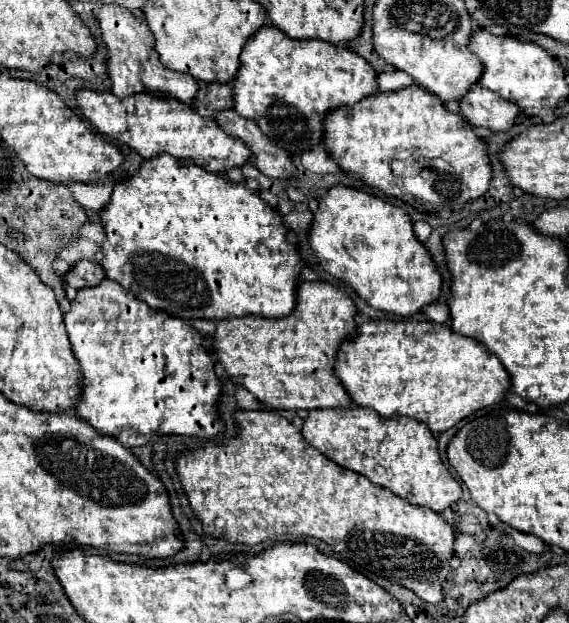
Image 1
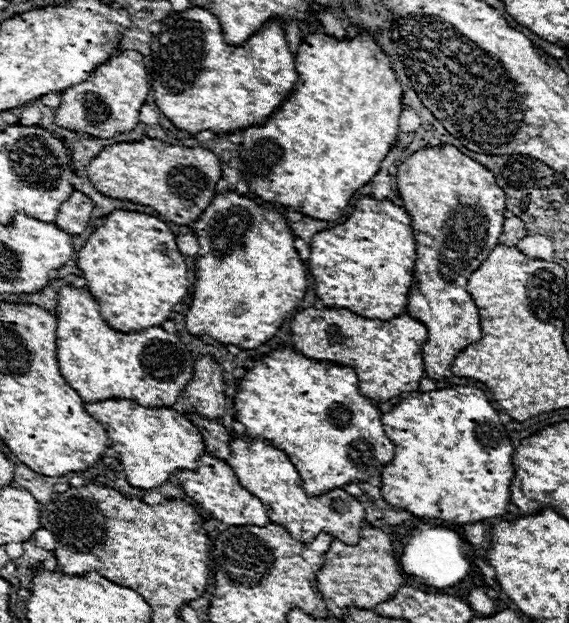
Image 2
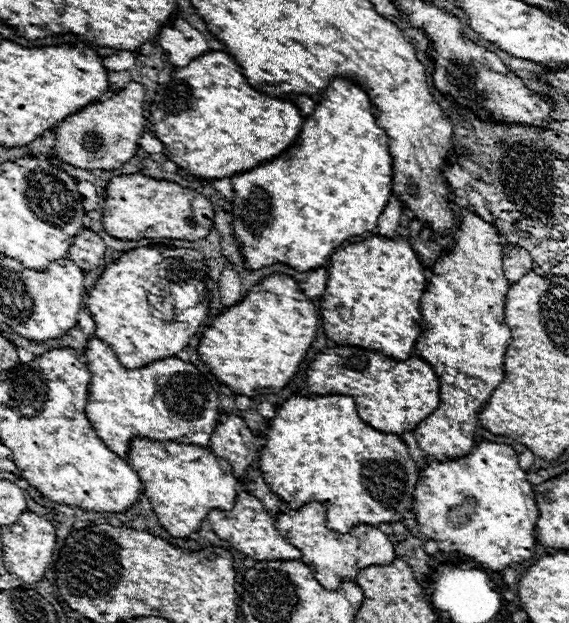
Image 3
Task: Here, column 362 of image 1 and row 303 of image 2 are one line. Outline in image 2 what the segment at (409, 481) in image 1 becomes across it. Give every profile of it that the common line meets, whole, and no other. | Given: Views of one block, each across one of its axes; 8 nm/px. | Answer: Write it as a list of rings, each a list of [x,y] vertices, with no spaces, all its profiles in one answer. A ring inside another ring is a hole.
[[[438,146],[424,148],[414,152],[406,162],[398,166],[398,192],[404,202],[404,210],[412,220],[412,230],[416,238],[416,268],[414,268],[414,286],[408,294],[408,314],[418,318],[426,330],[428,340],[422,348],[424,354],[424,372],[428,378],[440,382],[448,376],[454,358],[468,348],[470,344],[482,338],[480,314],[472,296],[466,292],[466,282],[470,274],[488,258],[488,254],[498,246],[498,236],[504,228],[504,190],[496,184],[494,174],[478,164],[476,160],[464,156],[456,146]]]

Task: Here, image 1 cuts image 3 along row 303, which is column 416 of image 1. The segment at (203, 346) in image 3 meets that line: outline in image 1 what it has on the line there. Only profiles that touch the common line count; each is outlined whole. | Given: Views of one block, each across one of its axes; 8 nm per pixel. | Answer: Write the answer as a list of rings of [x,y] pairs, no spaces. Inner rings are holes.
[[[350,186],[328,188],[318,200],[308,244],[322,268],[348,284],[374,310],[414,316],[440,296],[442,278],[428,250],[416,240],[410,216],[384,198]]]

